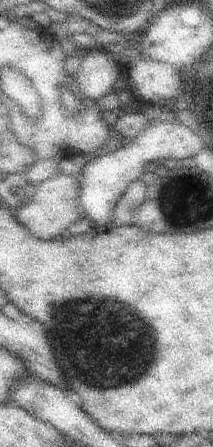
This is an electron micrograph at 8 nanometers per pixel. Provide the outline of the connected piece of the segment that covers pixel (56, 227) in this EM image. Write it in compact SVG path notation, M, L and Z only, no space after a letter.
M78 174L63 175L45 179L29 193L28 201L16 210L17 219L32 234L44 240L59 239L70 226L78 224L85 217L80 202L81 178Z

